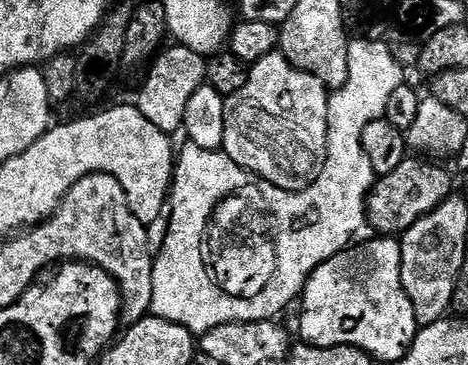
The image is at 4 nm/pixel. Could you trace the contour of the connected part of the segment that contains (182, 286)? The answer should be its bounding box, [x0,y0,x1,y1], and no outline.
[150,38,404,336]

